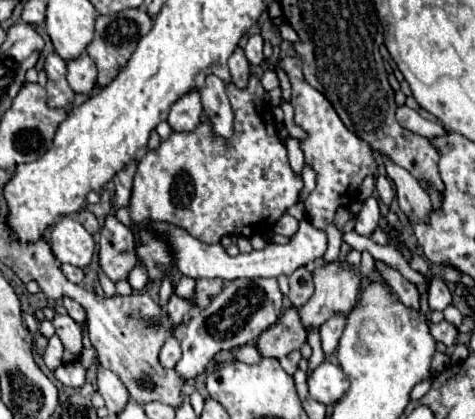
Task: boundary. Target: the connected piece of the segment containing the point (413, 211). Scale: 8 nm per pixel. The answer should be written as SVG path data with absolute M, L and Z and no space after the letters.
M384 158L384 166L386 166L388 178L396 186L396 196L398 196L400 208L410 218L410 222L412 222L412 218L428 218L428 210L432 210L430 196L418 184L418 180L408 170L404 170L402 166L394 164L388 158Z

